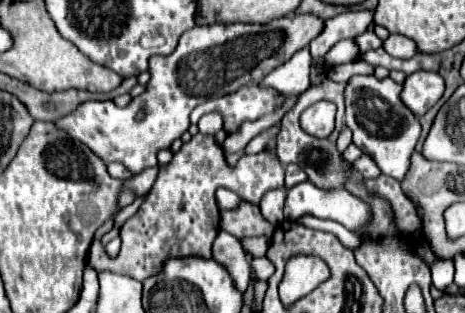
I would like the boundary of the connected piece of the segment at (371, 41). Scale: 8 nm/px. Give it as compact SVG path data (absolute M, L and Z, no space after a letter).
M366 31L366 33L358 35L354 41L356 41L360 53L366 53L366 51L370 51L370 49L378 49L378 47L382 47L382 41L374 35L374 31Z

